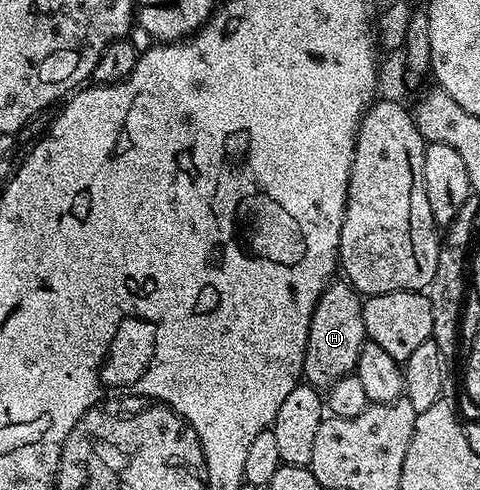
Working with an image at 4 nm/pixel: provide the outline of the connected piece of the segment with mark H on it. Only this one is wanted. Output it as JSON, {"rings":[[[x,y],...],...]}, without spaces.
{"rings":[[[337,279],[325,286],[311,315],[307,335],[307,351],[303,359],[303,377],[318,391],[328,391],[340,377],[350,376],[356,370],[359,351],[367,340],[361,314],[362,298],[356,289]]]}

